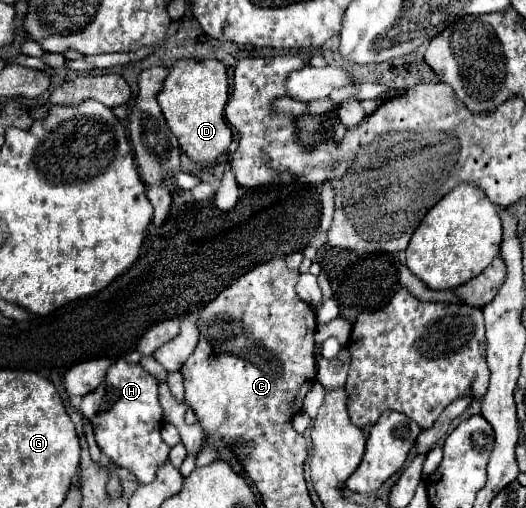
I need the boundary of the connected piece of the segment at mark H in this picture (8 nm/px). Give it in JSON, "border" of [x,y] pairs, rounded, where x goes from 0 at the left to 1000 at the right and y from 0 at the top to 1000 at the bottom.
{"border":[[[224,709],[209,720],[202,748],[171,776],[156,780],[152,811],[175,831],[194,894],[217,913],[243,921],[266,953],[289,949],[304,909],[319,906],[319,874],[304,862],[308,803],[300,791],[300,752],[262,717]]]}

